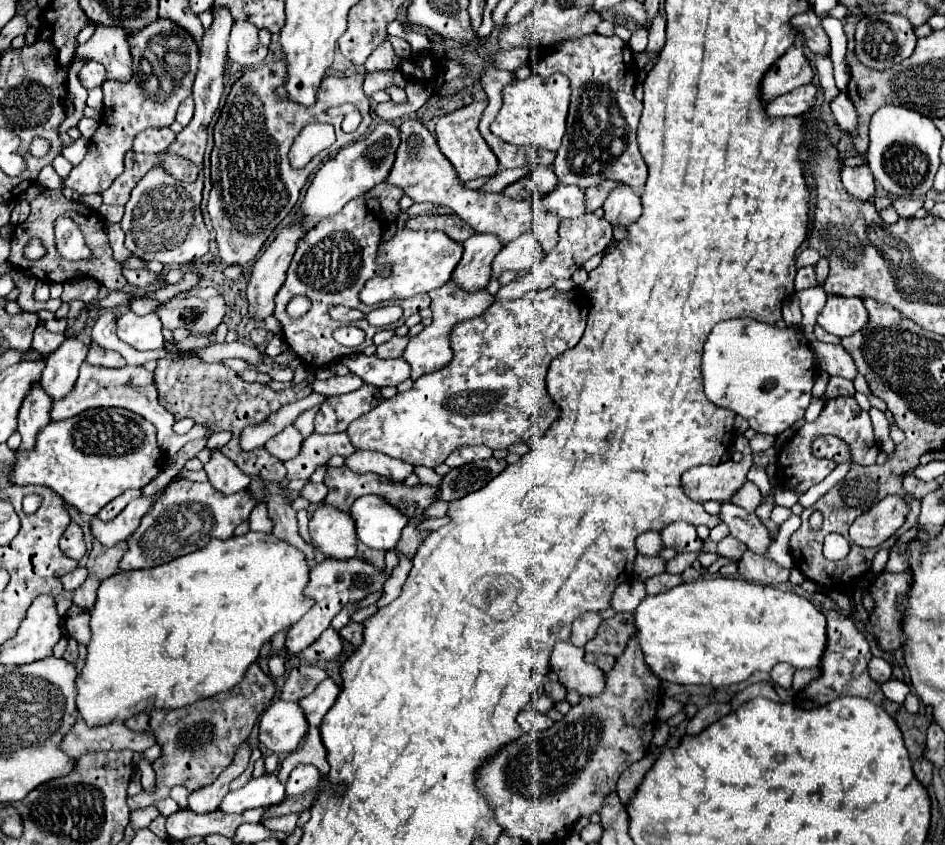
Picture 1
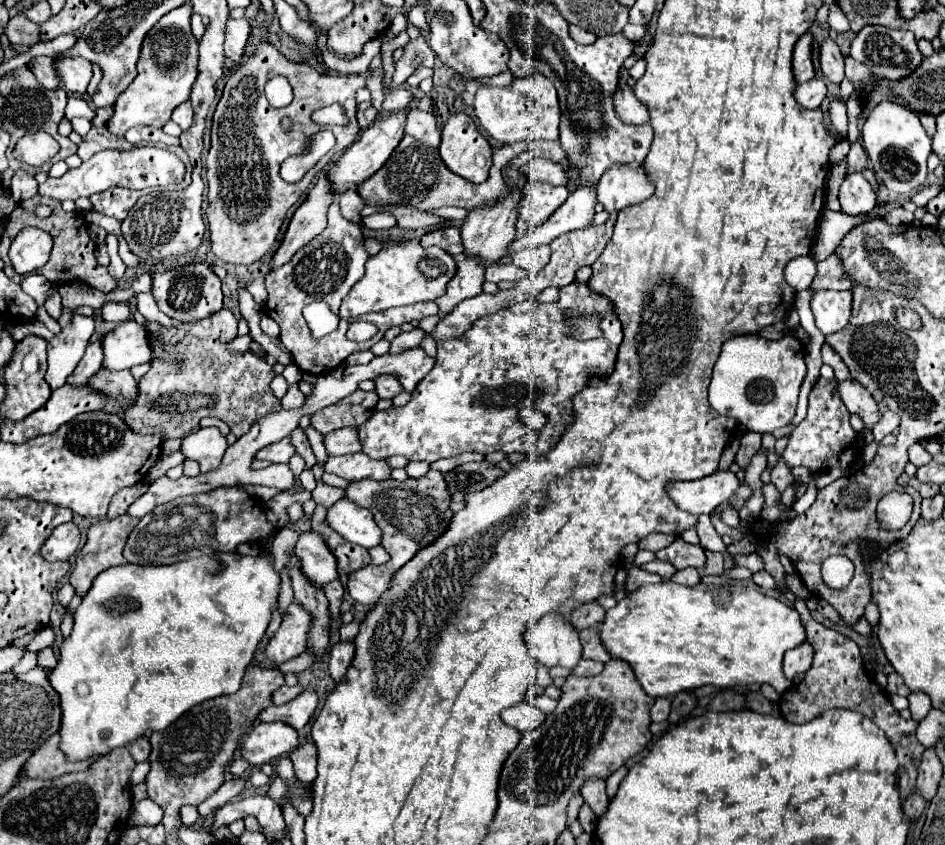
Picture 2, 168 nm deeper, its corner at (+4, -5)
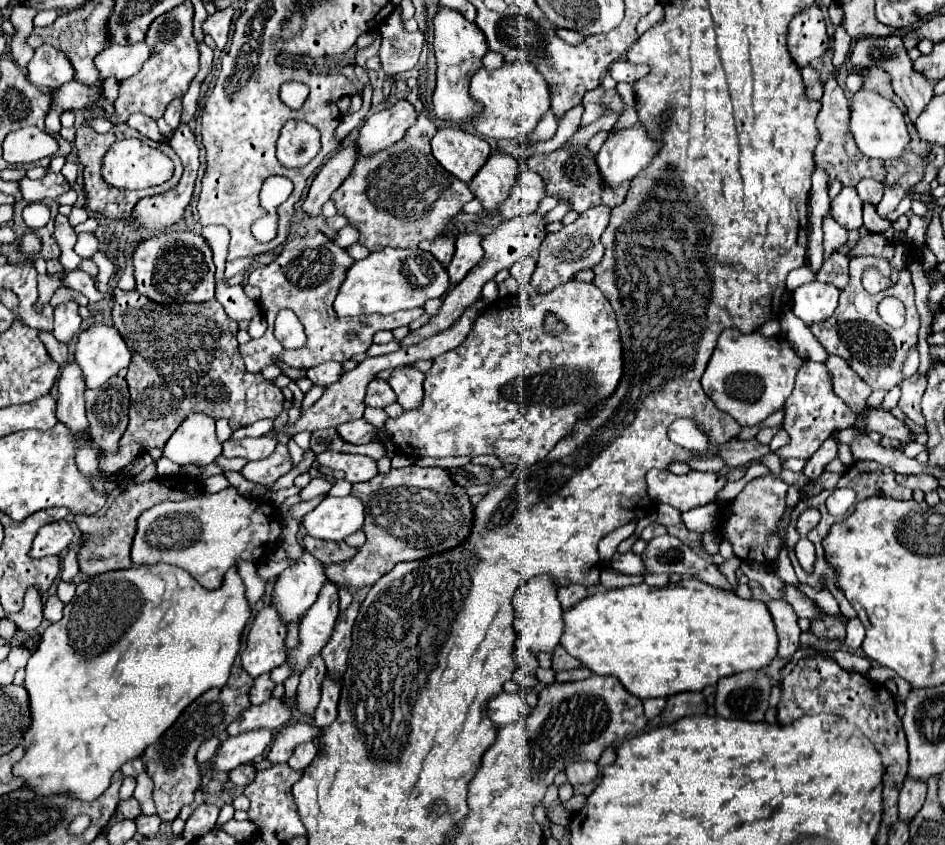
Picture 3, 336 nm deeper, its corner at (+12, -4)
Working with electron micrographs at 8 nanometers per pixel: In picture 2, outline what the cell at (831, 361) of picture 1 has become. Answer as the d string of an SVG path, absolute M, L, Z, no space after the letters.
M848 379L848 383L838 383L836 387L838 387L838 393L840 393L844 405L848 407L848 411L858 413L864 419L865 428L872 430L874 423L882 415L878 411L876 401L870 397L870 393L854 379Z

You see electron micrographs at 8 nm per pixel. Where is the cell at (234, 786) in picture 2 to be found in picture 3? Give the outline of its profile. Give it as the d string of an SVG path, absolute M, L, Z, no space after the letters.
M244 764L244 766L238 766L238 768L234 768L230 774L228 774L228 778L234 782L234 784L238 784L238 786L246 786L246 784L250 784L252 780L254 780L254 776L256 776L256 768L254 768L254 764Z

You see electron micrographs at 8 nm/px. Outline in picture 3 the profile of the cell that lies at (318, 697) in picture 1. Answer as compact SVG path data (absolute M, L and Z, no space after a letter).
M270 698L268 702L260 706L250 706L246 712L242 712L242 716L234 720L226 732L228 736L236 736L250 730L258 730L258 728L280 730L280 726L284 726L290 720L290 716L292 712L282 700Z

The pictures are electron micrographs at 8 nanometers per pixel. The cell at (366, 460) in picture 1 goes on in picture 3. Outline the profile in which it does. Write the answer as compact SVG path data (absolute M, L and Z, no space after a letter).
M322 452L318 456L318 464L322 468L344 472L344 480L348 482L366 482L378 474L376 460L360 454L344 454L344 452Z

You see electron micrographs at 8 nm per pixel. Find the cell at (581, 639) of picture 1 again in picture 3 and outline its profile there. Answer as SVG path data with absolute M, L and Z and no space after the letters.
M568 584L568 586L558 588L558 600L560 600L560 604L562 604L562 608L564 608L564 610L572 608L576 602L584 600L586 596L588 596L588 592L586 592L586 588L584 588L584 586Z

